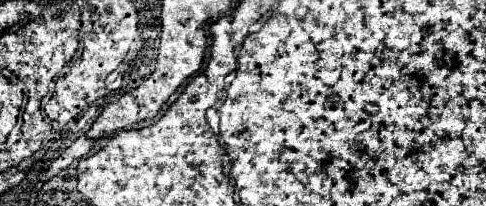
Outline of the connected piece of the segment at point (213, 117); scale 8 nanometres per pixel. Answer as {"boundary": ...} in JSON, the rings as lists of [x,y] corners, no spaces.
{"boundary":[[[225,97],[221,100],[221,102],[218,103],[217,101],[217,104],[213,103],[213,105],[211,105],[211,107],[206,110],[205,115],[209,126],[211,129],[213,129],[213,133],[215,133],[221,145],[223,145],[223,141],[221,141],[221,135],[219,135],[219,133],[221,133],[221,131],[219,131],[219,125],[221,125],[221,117],[219,117],[219,113],[217,113],[217,111],[221,109],[223,101],[225,101]]]}

